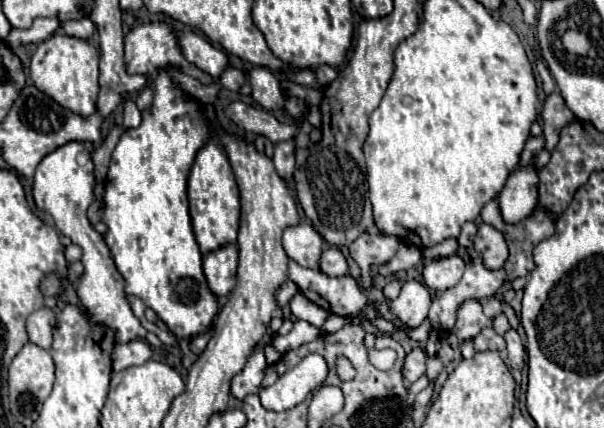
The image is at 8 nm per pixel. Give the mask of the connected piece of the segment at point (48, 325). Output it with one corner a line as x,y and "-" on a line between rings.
40,308
32,312
26,320
26,330
30,342
40,348
50,348
52,344
52,328
54,328
54,312
50,308

